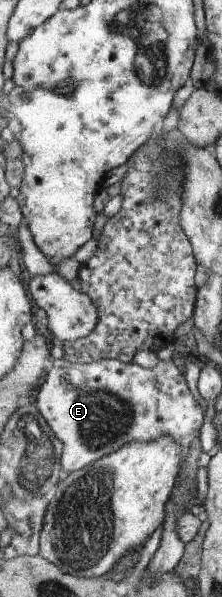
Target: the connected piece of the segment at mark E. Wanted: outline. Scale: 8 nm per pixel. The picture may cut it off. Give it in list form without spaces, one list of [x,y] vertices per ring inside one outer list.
[[[64,356],[51,360],[44,381],[37,387],[35,402],[63,443],[62,468],[67,475],[95,464],[131,442],[151,442],[165,436],[173,436],[175,442],[181,444],[184,462],[187,462],[193,442],[197,438],[201,439],[205,410],[193,396],[183,374],[172,360],[160,360],[155,368],[145,368],[136,361],[123,362],[115,358],[105,358],[89,364],[72,363]]]

